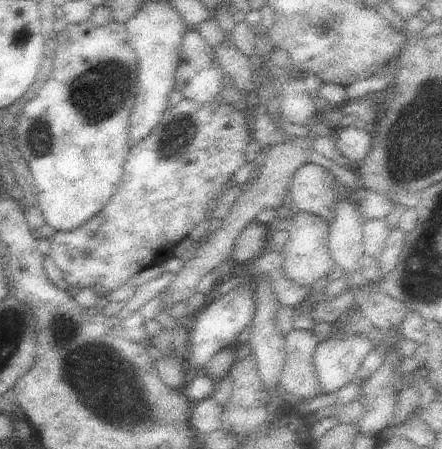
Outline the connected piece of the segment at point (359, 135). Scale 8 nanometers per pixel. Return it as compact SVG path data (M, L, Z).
M349 125L349 128L339 129L335 146L341 156L351 160L353 164L359 166L371 150L371 136L369 136L369 127L358 129Z

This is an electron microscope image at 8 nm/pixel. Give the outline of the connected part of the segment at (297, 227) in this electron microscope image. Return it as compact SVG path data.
M296 211L293 222L289 225L287 230L287 240L284 242L283 247L283 270L285 270L287 276L297 284L297 286L311 286L313 288L314 283L323 278L329 276L330 270L334 265L328 249L328 232L329 225L323 218L315 216L314 214L305 211Z

